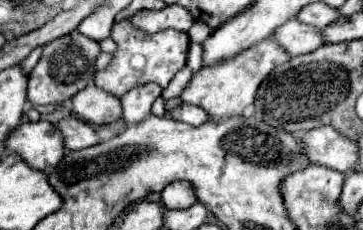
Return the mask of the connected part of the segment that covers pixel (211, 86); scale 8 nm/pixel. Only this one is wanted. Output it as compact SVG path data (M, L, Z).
M266 38L266 40L262 40L262 44L248 48L246 52L242 52L242 56L236 56L234 60L228 60L226 64L216 64L214 68L200 68L194 74L194 80L190 82L190 88L186 88L186 92L182 92L182 102L210 104L210 118L214 122L222 120L222 118L240 116L244 112L244 108L254 102L258 84L262 84L262 80L272 72L274 66L286 62L288 58L290 56L286 56L286 52L282 52L282 48L278 48L278 44L274 44L274 40Z

